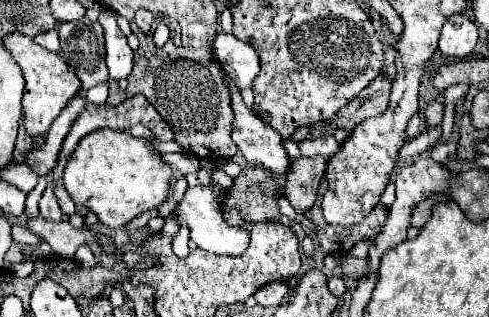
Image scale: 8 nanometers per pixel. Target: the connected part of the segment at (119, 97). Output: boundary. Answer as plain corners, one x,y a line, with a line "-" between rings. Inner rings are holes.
110,78
110,80
108,80
108,88
110,88
110,94
108,94
108,100
106,100
108,106
118,106
118,104
122,104
122,102
126,100
126,94
120,92
116,80

